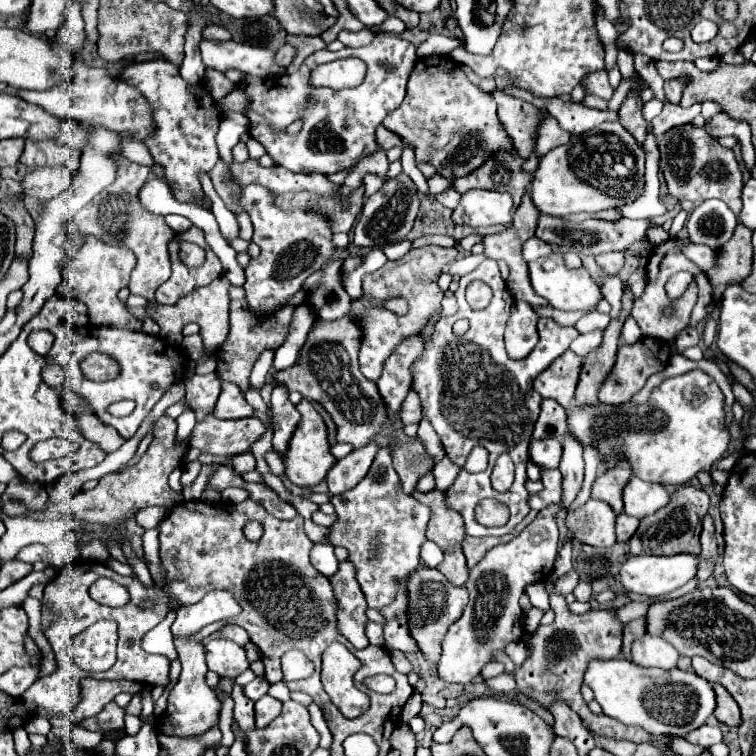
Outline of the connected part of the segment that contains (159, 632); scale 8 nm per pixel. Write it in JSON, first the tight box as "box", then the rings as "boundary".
{"box":[142,612,178,662],"boundary":[[[170,612],[166,616],[166,620],[162,620],[156,628],[150,630],[150,634],[146,634],[142,638],[142,650],[144,652],[166,656],[170,662],[178,660],[176,650],[174,650],[174,638],[172,638],[172,632],[170,632],[170,626],[172,626],[174,618],[176,618],[174,612]]]}

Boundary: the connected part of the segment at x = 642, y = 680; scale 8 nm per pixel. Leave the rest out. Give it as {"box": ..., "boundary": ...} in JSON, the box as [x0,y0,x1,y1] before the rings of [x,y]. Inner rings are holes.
{"box":[584,660,716,736],"boundary":[[[590,660],[584,684],[594,692],[602,712],[622,724],[634,724],[646,732],[660,736],[686,736],[688,732],[706,724],[716,706],[716,692],[712,684],[692,670],[652,670],[634,664],[632,660]]]}

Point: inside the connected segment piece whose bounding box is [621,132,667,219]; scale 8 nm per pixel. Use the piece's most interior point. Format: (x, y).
(648, 205)

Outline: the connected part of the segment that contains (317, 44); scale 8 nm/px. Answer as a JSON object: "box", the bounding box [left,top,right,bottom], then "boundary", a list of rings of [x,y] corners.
{"box":[288,36,326,72],"boundary":[[[288,36],[288,42],[290,44],[296,44],[296,48],[298,48],[298,54],[296,54],[296,60],[288,66],[288,70],[292,72],[292,70],[298,70],[300,68],[300,64],[310,56],[310,54],[314,54],[314,52],[318,52],[318,50],[326,50],[326,44],[324,44],[324,40],[320,38],[320,36],[312,36],[312,38],[308,38],[308,36],[304,36],[304,38],[300,38],[300,36]]]}

